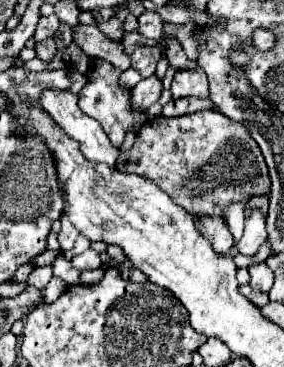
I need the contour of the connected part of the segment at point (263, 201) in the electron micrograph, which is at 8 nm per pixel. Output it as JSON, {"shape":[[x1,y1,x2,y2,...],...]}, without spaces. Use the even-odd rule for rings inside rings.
{"shape":[[262,194,262,198,252,198,252,200,248,202,248,206,246,206,246,216,250,214,250,210,252,210,252,208,260,208,260,210,262,210,262,213,267,217,268,206,268,194]]}

